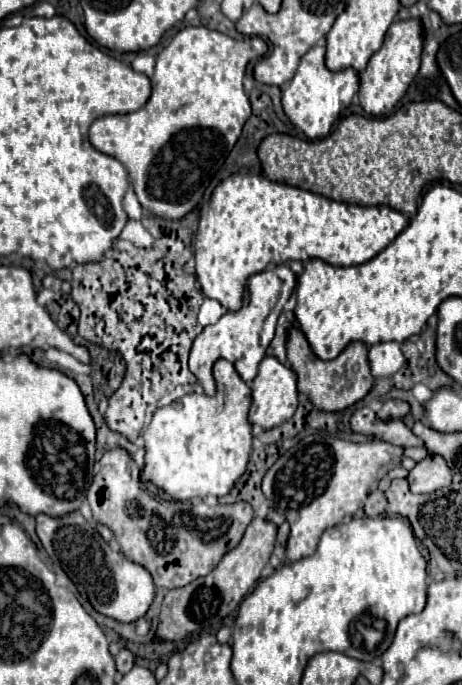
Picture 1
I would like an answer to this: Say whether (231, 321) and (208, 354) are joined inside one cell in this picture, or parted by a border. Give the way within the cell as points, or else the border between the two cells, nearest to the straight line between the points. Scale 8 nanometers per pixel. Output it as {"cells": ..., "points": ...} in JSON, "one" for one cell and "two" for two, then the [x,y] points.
{"cells":"one","points":[[224,329],[218,341]]}

